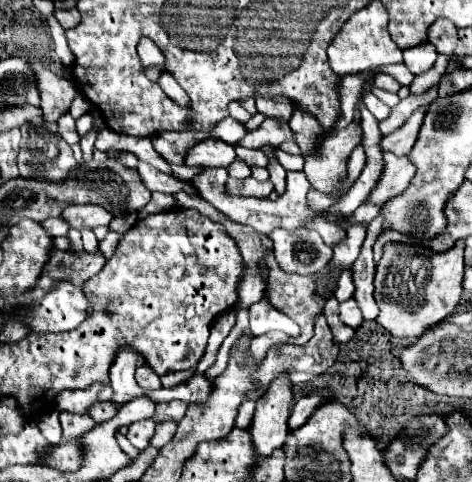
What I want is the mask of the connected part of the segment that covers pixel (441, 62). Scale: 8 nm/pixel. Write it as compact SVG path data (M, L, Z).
M438 55L438 59L436 59L436 63L426 71L426 73L420 73L420 75L416 75L416 79L414 79L414 83L410 85L410 91L412 91L412 95L422 95L422 93L426 93L436 81L440 81L440 77L442 77L442 73L444 73L444 69L448 67L448 57L442 57L442 55Z

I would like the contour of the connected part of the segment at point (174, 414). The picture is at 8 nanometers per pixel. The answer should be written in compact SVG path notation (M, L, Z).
M170 401L170 403L158 403L156 413L154 413L154 423L164 423L164 421L182 421L188 405L182 401Z

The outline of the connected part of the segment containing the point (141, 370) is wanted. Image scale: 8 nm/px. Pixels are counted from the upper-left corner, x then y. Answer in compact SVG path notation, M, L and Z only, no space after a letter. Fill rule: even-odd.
M142 365L136 369L136 381L142 389L160 389L160 377L152 373L152 369L148 365Z

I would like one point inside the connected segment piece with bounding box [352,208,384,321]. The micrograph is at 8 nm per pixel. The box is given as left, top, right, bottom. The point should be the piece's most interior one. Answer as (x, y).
(363, 270)

